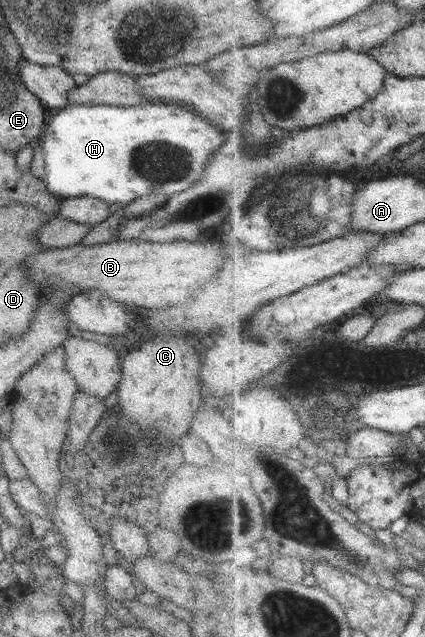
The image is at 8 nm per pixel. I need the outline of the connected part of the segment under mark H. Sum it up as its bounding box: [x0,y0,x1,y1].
[41,102,228,208]

